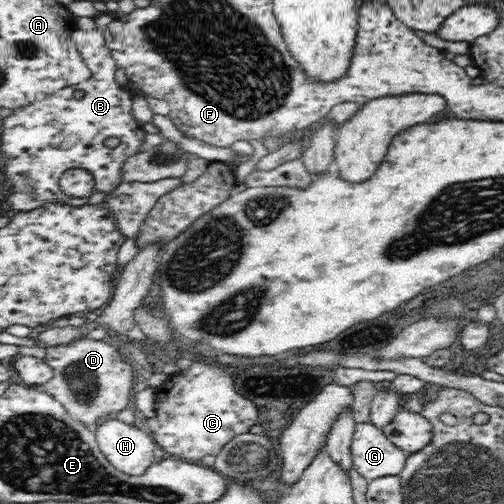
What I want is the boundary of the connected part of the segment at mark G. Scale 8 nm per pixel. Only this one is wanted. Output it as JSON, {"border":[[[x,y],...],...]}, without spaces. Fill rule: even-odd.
{"border":[[[356,423],[351,442],[353,467],[368,481],[402,472],[408,454],[398,448],[383,429],[372,423]]]}

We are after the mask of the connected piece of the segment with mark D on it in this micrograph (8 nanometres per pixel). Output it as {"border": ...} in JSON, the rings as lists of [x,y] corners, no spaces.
{"border":[[[83,335],[67,344],[48,347],[44,360],[51,366],[53,378],[39,388],[62,403],[72,419],[84,423],[89,428],[96,428],[102,420],[115,417],[120,410],[127,408],[130,392],[135,383],[134,372],[128,363],[122,361],[118,349],[106,340],[88,339],[86,335]]]}

